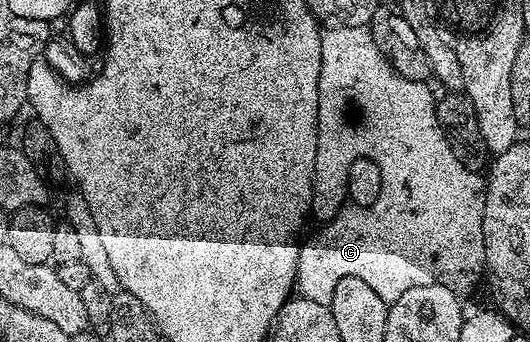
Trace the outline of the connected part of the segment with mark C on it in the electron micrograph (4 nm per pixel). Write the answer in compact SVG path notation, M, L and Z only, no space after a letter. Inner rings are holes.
M328 26L322 31L321 76L317 84L317 96L323 94L323 130L327 130L327 126L335 126L336 129L340 129L340 133L355 134L355 146L359 155L370 156L381 172L381 192L372 206L344 204L340 211L333 216L331 222L322 223L318 227L320 230L307 243L304 241L300 245L299 264L295 277L295 290L298 297L317 300L317 304L330 306L333 300L333 288L337 288L337 284L341 280L345 280L345 276L357 276L357 280L369 284L369 288L373 288L373 292L377 292L377 296L381 296L381 300L385 300L388 304L395 302L397 296L409 292L409 288L421 288L421 284L443 284L445 288L459 292L471 290L478 282L481 282L485 274L482 259L485 256L483 247L483 209L487 195L485 178L482 173L469 169L465 164L461 164L461 160L457 160L451 142L439 126L435 111L437 98L436 95L431 95L429 87L427 82L405 80L405 76L401 76L394 70L389 64L389 60L385 60L385 56L381 56L381 48L377 48L377 44L373 44L373 36L367 26ZM327 110L347 110L347 114L343 114L343 118L347 118L347 122L343 122L343 118L335 118L335 114L331 114L331 118L327 118Z

